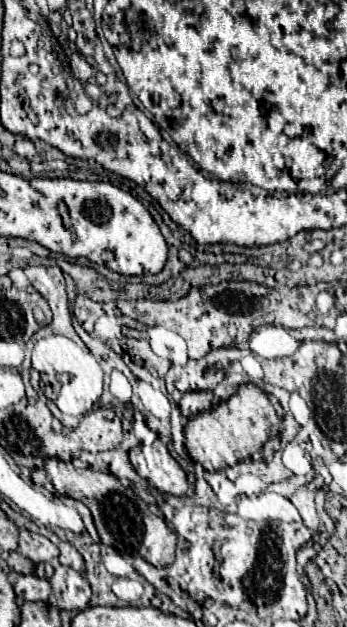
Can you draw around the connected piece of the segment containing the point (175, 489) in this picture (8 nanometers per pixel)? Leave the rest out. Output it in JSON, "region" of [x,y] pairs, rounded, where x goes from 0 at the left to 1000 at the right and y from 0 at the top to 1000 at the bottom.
{"region":[[[450,702],[438,711],[398,708],[375,718],[375,737],[398,759],[421,762],[444,778],[478,788],[530,791],[542,781],[536,756],[490,727],[478,708]]]}

